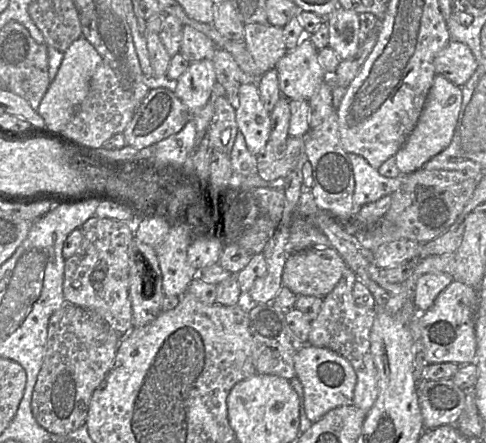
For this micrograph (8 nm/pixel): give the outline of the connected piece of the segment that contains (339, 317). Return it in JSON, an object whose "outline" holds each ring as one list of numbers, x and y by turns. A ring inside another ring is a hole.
{"outline":[[347,267,334,289,323,297,320,312,311,321,307,344,330,349,349,361,356,374,352,404,369,412,378,395,377,370,370,351,370,332,376,309,365,309,354,303,352,290,355,282,354,272]]}

